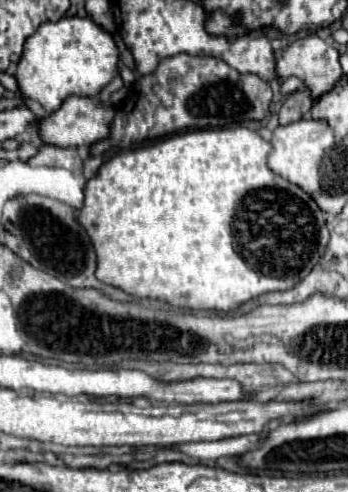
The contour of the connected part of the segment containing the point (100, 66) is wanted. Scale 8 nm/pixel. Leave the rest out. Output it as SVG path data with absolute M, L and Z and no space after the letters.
M62 17L56 23L40 25L26 41L26 53L18 63L16 81L26 99L44 107L46 113L60 109L62 101L70 95L96 97L118 73L120 51L114 37L96 25L90 17Z

